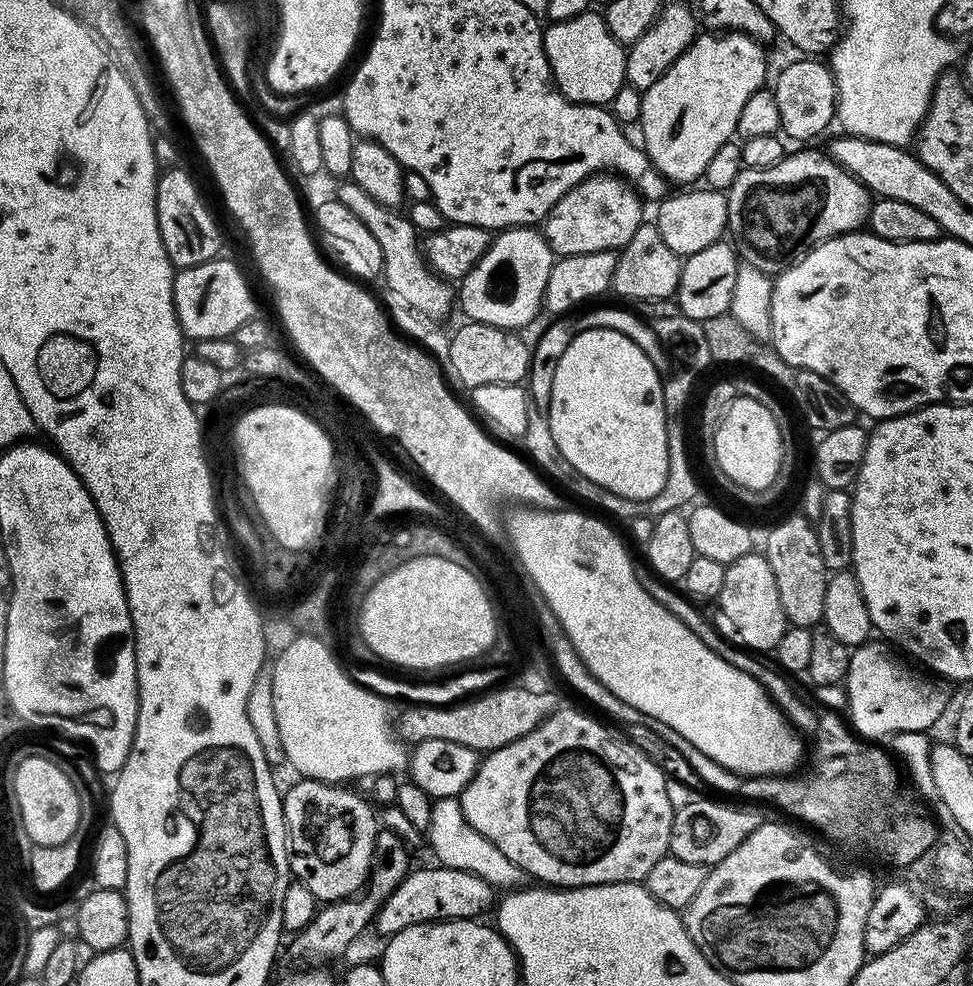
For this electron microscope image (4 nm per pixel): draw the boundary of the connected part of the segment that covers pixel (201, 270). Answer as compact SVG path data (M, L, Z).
M217 258L207 260L198 266L179 269L172 277L172 293L180 331L189 341L210 338L231 337L238 326L254 316L252 292L232 260Z

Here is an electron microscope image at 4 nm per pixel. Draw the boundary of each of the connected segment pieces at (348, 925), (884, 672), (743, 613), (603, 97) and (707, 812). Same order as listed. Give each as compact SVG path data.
M381 827L374 838L372 851L372 866L366 887L355 896L348 896L345 900L333 900L325 903L317 911L316 916L301 932L291 937L292 945L288 952L296 960L301 960L304 966L328 966L331 960L336 960L360 935L364 927L371 925L376 918L376 911L390 898L390 894L404 881L413 867L408 857L410 848L396 833Z
M869 642L852 649L846 691L847 719L861 737L872 742L891 738L897 732L928 732L944 716L948 708L948 692L943 683L911 672L900 660L895 660L883 643Z
M753 550L726 567L726 579L718 597L720 612L732 623L735 639L745 649L757 648L760 652L771 653L778 638L782 638L786 627L782 601L779 598L778 582L764 554Z
M589 10L578 14L574 18L566 18L549 23L544 28L544 49L546 58L550 62L552 82L556 90L575 104L611 105L614 94L626 83L626 48L619 44L610 34L603 15L599 11Z
M692 800L675 809L672 813L672 825L670 826L669 853L674 858L682 858L682 862L694 862L711 866L722 862L726 854L734 854L758 826L765 823L766 816L759 812L756 806L740 806L735 808L735 803L724 802L719 804L716 800Z

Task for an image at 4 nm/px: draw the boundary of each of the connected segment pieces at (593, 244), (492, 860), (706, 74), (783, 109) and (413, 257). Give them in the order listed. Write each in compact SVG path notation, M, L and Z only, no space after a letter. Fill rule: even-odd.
M597 174L586 178L578 186L574 186L574 190L567 192L552 207L550 214L542 222L542 231L557 257L616 252L627 246L630 238L634 238L634 230L638 230L638 226L645 223L643 206L645 207L640 193L627 180L615 174Z
M440 798L433 803L432 825L426 833L426 844L432 847L437 865L478 874L478 878L492 885L493 889L516 890L525 883L526 873L517 864L510 862L510 858L506 858L506 854L502 854L502 850L498 850L490 838L478 834L478 830L466 822L466 814L462 814L459 799Z
M741 32L697 35L692 45L676 59L674 66L670 66L670 70L666 70L654 86L643 89L638 121L638 129L644 135L642 147L665 180L673 185L680 184L676 186L695 185L703 177L706 166L710 166L710 158L714 158L714 154L718 154L718 150L722 150L722 146L736 136L742 106L746 106L750 94L765 87L767 81L764 80L768 76L764 48L761 41L743 36Z
M796 58L776 76L776 84L771 85L774 99L778 101L780 132L789 141L812 140L828 128L828 123L836 120L836 89L829 65L820 58Z
M340 182L334 192L335 199L355 214L362 226L370 230L372 237L378 241L378 247L382 249L384 259L384 271L382 280L388 283L388 288L397 297L401 304L414 306L418 314L426 314L426 318L437 322L444 322L444 319L454 312L454 288L449 281L439 277L431 268L428 261L422 255L422 240L418 235L416 227L408 221L407 215L401 214L397 209L382 206L382 202L374 202L362 186L351 182Z

